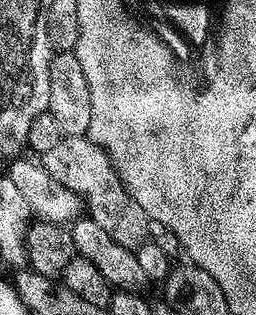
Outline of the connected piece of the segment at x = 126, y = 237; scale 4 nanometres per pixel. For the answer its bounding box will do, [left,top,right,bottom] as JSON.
[40,135,151,250]

